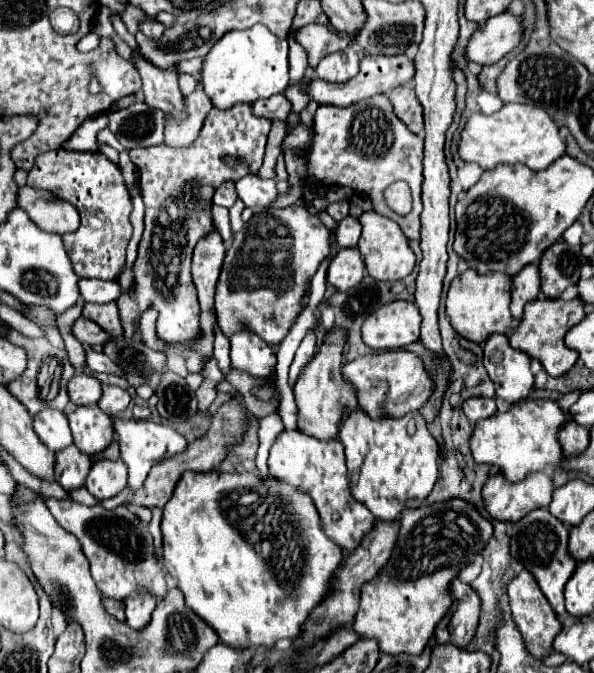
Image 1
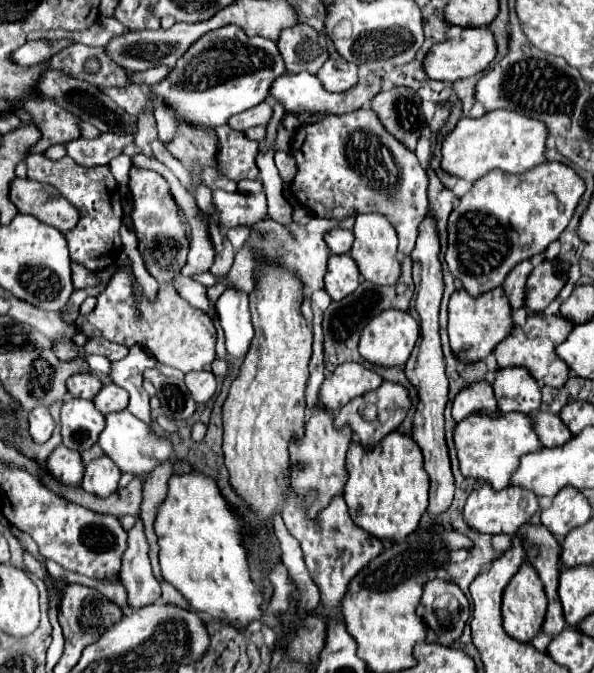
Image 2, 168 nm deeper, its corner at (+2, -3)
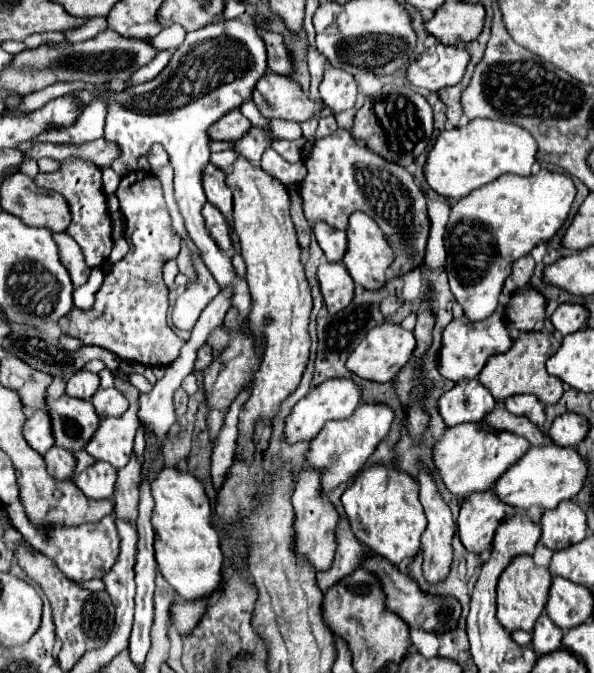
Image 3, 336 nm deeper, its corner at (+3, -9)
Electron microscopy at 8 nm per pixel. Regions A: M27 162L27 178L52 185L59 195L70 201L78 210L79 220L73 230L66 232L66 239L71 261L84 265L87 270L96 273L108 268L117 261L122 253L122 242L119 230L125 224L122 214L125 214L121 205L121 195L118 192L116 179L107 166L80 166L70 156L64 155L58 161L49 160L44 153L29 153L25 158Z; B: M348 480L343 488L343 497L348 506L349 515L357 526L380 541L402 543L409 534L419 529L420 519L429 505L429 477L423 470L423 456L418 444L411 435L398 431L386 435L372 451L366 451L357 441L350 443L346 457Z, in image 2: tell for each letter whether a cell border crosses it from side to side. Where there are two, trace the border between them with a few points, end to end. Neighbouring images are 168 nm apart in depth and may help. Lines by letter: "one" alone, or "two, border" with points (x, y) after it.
A: one
B: one

